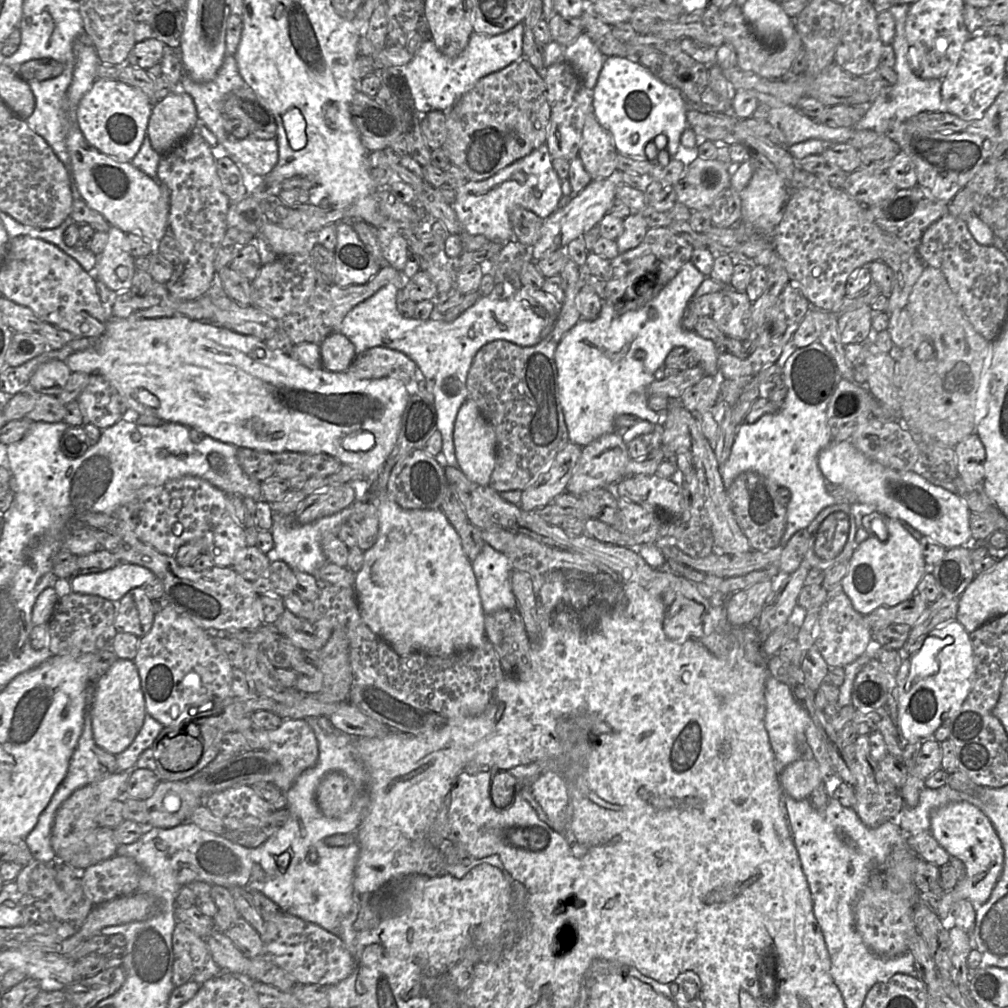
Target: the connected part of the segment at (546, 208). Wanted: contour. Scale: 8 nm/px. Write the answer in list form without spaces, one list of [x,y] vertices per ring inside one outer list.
[[[542,144],[534,149],[530,154],[515,161],[505,167],[494,176],[481,181],[467,181],[463,186],[456,190],[456,199],[452,207],[456,216],[463,227],[463,231],[468,235],[482,235],[490,242],[504,244],[514,238],[511,226],[510,214],[517,208],[522,207],[535,213],[542,220],[552,215],[559,206],[562,198],[561,179],[558,177],[552,165],[551,157],[546,144]]]

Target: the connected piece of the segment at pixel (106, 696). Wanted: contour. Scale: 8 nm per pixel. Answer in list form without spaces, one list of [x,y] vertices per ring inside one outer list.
[[[117,658],[96,685],[92,707],[92,732],[95,745],[116,756],[133,741],[147,715],[140,677],[134,661]]]

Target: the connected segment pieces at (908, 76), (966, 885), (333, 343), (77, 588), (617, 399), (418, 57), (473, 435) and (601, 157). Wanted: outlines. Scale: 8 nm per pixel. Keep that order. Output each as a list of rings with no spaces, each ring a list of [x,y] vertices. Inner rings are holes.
[[[910,4],[893,5],[889,8],[895,20],[895,36],[892,46],[895,53],[894,71],[897,73],[897,82],[886,86],[879,95],[868,105],[864,117],[858,121],[854,128],[857,130],[873,130],[880,135],[886,135],[894,125],[900,125],[910,117],[921,112],[936,112],[943,109],[941,95],[941,79],[922,79],[916,75],[909,62],[909,45],[905,34],[905,23]]]
[[[966,801],[951,802],[936,809],[931,815],[930,833],[951,857],[961,860],[966,868],[965,878],[946,892],[938,903],[937,915],[940,920],[951,920],[951,908],[955,902],[967,899],[978,906],[990,898],[1003,871],[1004,850],[989,818]]]
[[[339,331],[329,334],[319,346],[322,367],[331,372],[346,371],[357,355],[352,342]]]
[[[120,561],[105,571],[75,575],[69,581],[74,593],[97,595],[117,604],[128,591],[155,578],[146,567]]]
[[[689,261],[683,265],[658,296],[646,306],[638,310],[618,313],[614,306],[603,301],[601,312],[595,320],[581,319],[564,335],[555,351],[555,363],[558,396],[570,442],[584,447],[605,434],[615,432],[614,419],[619,415],[633,415],[640,419],[637,424],[621,432],[621,437],[626,445],[637,436],[652,432],[655,425],[661,424],[662,414],[648,407],[649,397],[646,390],[664,367],[665,359],[670,351],[676,347],[682,346],[694,351],[698,356],[699,365],[704,369],[706,375],[719,376],[717,358],[720,349],[711,340],[699,336],[694,330],[684,330],[681,325],[687,304],[706,278]],[[650,308],[655,309],[654,318],[648,315]],[[639,351],[645,353],[643,361],[635,357],[635,353]]]
[[[520,22],[508,31],[497,35],[472,32],[466,48],[453,58],[442,54],[433,40],[424,40],[412,60],[401,66],[417,111],[422,115],[433,110],[447,112],[479,79],[524,57],[523,29],[524,24]]]
[[[472,400],[461,405],[454,424],[453,444],[457,466],[472,482],[488,485],[495,466],[496,435],[492,424],[484,417]]]
[[[593,110],[585,117],[578,156],[592,180],[608,179],[617,172],[618,152]]]

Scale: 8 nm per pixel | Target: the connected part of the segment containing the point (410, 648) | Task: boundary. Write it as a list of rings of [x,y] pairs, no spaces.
[[[387,488],[385,495],[374,495],[372,498],[365,499],[374,501],[378,508],[379,530],[373,546],[364,551],[361,569],[354,573],[353,588],[355,598],[364,623],[398,654],[421,652],[432,656],[449,656],[464,649],[481,646],[486,640],[484,629],[485,614],[481,606],[477,581],[471,567],[471,561],[463,552],[460,537],[443,511],[440,508],[404,509],[387,496]]]

